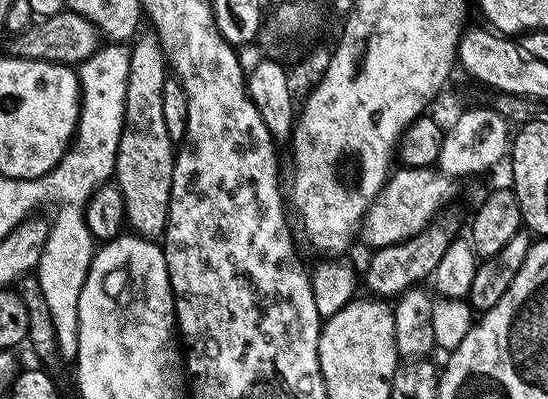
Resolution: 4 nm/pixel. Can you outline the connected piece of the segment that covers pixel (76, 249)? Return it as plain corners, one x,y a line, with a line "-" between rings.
74,211
70,219
62,215
58,219
58,224
53,224
50,235
46,238
46,248
42,251
42,260
36,268
38,280
44,289
44,298
48,300
48,309
52,309
52,321
56,325
58,338
58,353
63,360
74,361
78,357
78,302
95,250
96,240
90,234
83,212

